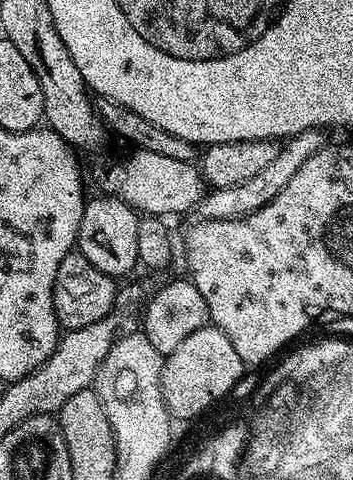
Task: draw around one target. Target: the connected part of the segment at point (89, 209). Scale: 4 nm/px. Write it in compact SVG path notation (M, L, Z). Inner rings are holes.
M101 195L91 196L84 207L84 215L80 219L77 252L92 263L92 267L100 267L108 276L122 279L125 273L130 273L138 265L136 246L138 238L138 222L140 214L119 197Z

